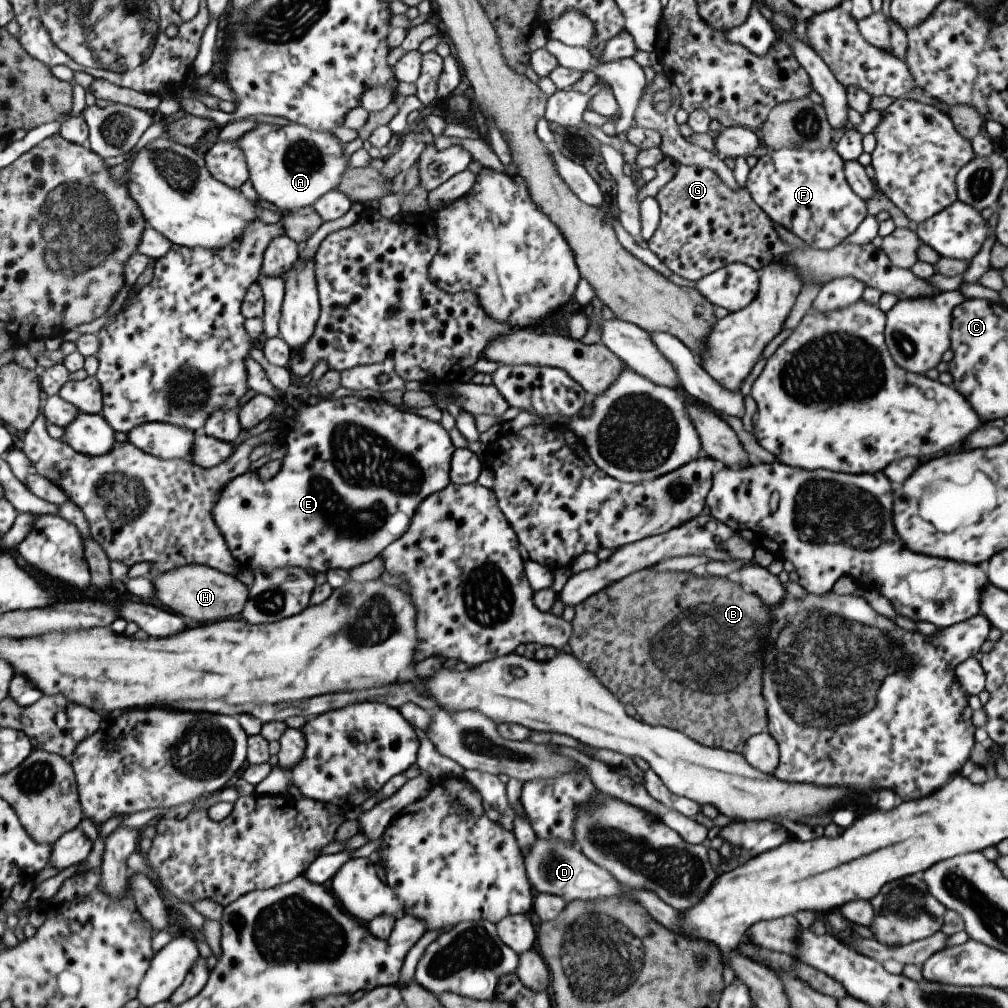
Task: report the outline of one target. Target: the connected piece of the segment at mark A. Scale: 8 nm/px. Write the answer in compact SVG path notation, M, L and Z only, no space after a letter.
M294 122L282 127L261 123L245 132L235 144L241 150L257 200L273 204L278 212L295 212L312 206L317 198L339 184L348 168L341 146L344 138L342 133L315 132Z

